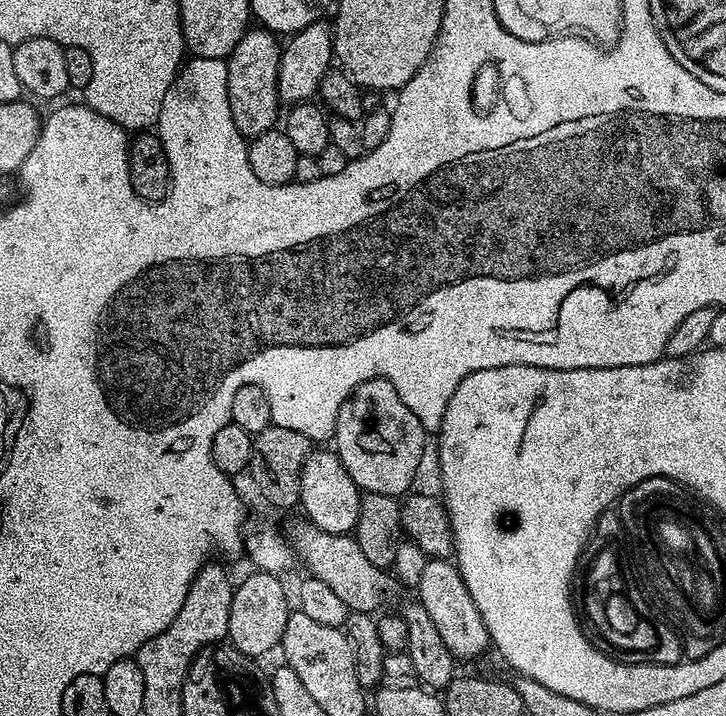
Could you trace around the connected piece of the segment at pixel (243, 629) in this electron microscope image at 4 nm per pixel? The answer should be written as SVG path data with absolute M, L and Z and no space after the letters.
M256 570L250 574L233 589L227 637L244 656L257 658L279 645L291 611L286 604L281 579L275 573Z

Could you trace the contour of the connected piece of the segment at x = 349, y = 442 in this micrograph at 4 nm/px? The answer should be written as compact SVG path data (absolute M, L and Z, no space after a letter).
M377 378L362 382L344 399L344 405L340 407L336 419L334 451L340 457L342 466L346 466L350 478L354 478L361 490L400 498L411 489L408 487L424 460L424 439L426 433L422 422L418 422L418 418L414 418L414 413L410 411L410 406L406 406L406 402L398 398L398 390L394 390L389 380Z

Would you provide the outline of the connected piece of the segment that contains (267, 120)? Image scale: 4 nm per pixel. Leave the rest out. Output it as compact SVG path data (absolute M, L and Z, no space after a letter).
M259 26L249 27L238 42L238 46L234 46L234 50L226 58L230 114L234 118L234 126L238 126L238 130L245 138L273 131L282 112L282 103L276 89L282 44L276 40L279 39L275 32Z

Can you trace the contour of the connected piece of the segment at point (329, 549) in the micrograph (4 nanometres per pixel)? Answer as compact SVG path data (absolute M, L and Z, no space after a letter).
M306 518L292 520L288 524L286 539L292 546L295 559L308 567L307 575L318 582L326 582L330 590L340 601L346 602L349 612L379 613L383 604L399 601L402 584L395 575L385 569L374 566L366 554L362 554L362 546L358 546L355 535L330 534L318 526L314 526Z

